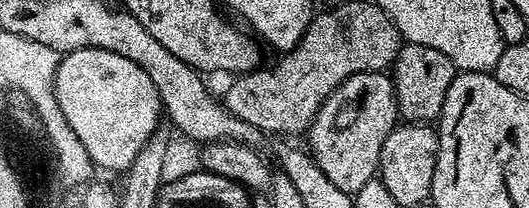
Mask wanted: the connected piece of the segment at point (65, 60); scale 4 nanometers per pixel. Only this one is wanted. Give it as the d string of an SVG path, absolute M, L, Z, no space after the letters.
M87 47L84 58L86 67L74 67L73 54L61 56L54 81L56 101L72 133L80 137L80 148L87 157L106 171L126 173L140 149L160 127L158 115L160 119L163 109L156 85L152 85L152 77L136 61L128 61L120 53Z

